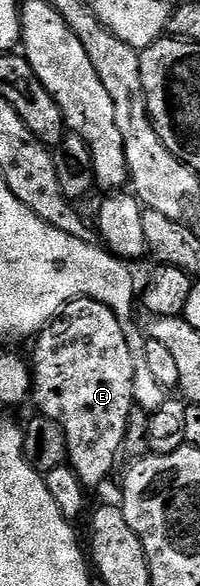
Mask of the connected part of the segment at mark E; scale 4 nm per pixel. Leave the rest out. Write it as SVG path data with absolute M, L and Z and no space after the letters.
M80 298L67 304L35 338L37 347L31 357L31 402L37 405L36 413L40 417L55 420L55 424L63 428L69 453L67 465L77 473L86 488L103 485L105 477L112 472L122 453L128 417L135 407L133 393L137 390L139 362L133 359L133 350L121 322L122 319L107 308L107 304L99 304L94 298Z

